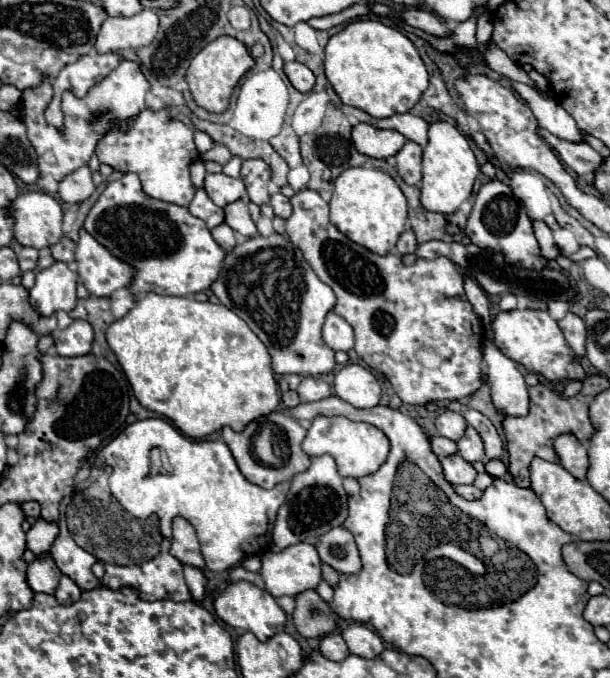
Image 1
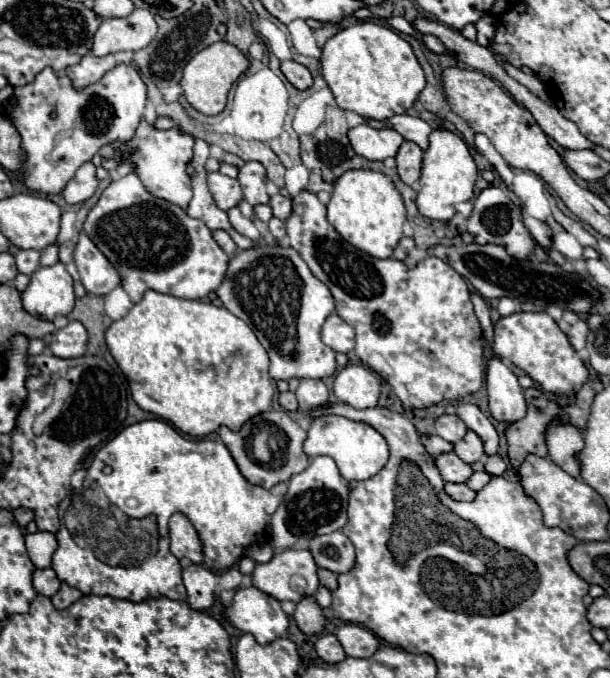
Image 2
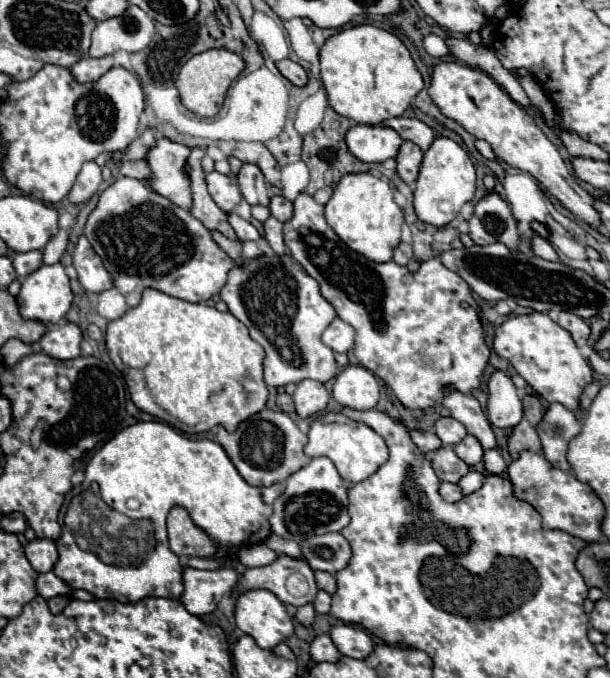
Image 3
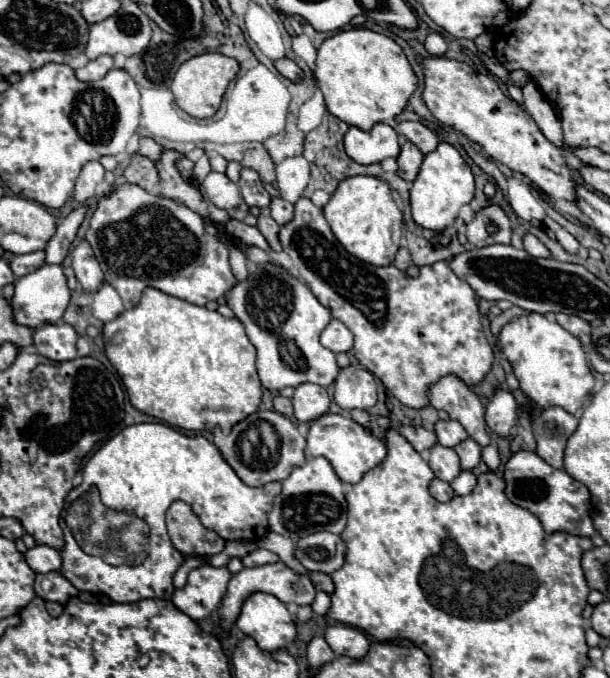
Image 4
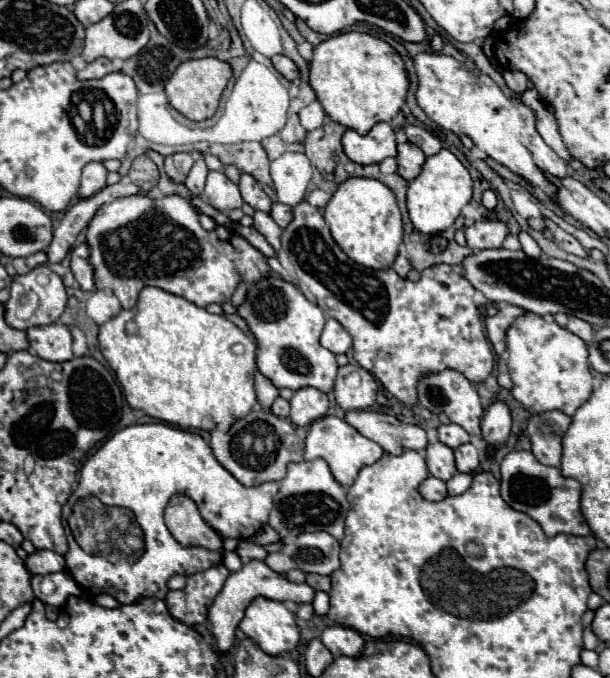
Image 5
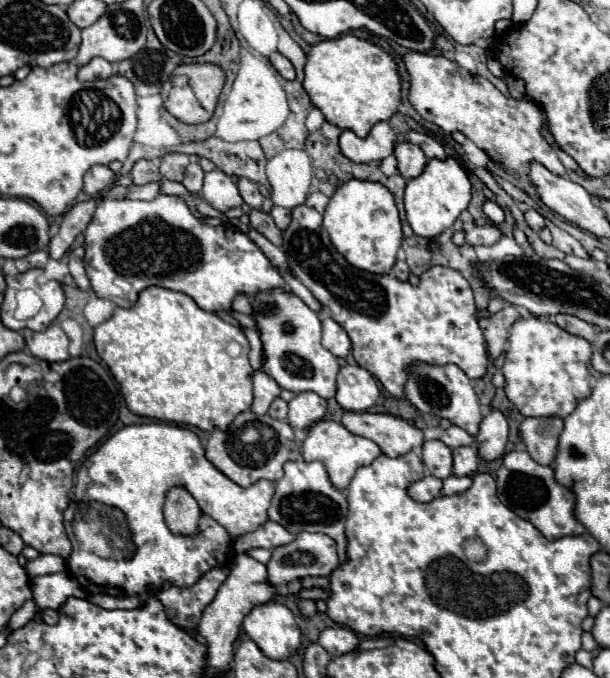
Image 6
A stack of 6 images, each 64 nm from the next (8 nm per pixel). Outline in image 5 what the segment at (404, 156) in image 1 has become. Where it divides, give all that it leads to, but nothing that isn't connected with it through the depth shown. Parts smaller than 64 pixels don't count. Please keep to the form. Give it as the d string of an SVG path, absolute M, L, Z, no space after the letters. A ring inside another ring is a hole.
M404 142L404 144L398 144L396 160L398 160L398 174L404 180L410 182L410 180L414 180L420 174L426 156L424 156L424 152L418 146L414 146L410 142Z

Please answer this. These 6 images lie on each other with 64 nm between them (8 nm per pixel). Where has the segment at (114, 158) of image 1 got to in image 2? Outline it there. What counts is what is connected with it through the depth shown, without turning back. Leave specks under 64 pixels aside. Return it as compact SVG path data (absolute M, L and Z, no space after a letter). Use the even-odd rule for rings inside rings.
M144 118L138 124L136 136L132 140L126 140L124 144L120 144L118 140L112 142L112 148L124 152L124 162L134 166L134 172L142 180L144 188L148 188L148 192L152 192L152 196L168 200L180 208L188 208L188 204L192 200L192 182L186 172L186 168L192 160L192 146L194 146L192 134L180 130L178 126L174 126L170 130L158 130L152 122L148 122Z

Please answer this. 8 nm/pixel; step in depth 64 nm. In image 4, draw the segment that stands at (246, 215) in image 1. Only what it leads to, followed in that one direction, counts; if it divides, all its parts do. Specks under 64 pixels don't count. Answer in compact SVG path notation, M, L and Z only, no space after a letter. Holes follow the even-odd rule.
M232 218L232 220L226 224L226 234L232 236L232 240L236 240L236 242L240 242L240 244L254 244L254 246L258 246L258 248L262 248L262 250L270 250L268 242L264 240L264 236L260 234L258 228L248 226L248 224L244 224L244 222L236 220L236 218Z

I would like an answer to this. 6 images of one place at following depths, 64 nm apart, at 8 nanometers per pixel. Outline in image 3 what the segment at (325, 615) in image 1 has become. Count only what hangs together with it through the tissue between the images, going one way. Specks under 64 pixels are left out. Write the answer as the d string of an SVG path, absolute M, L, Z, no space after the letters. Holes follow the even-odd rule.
M304 604L298 608L296 612L296 620L302 624L302 626L312 626L314 624L314 618L316 618L316 610L312 604Z

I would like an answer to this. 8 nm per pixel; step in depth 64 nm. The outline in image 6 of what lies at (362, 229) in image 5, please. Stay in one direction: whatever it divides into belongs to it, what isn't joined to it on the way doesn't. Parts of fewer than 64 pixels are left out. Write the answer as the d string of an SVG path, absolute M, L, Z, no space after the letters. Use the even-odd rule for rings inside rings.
M348 180L330 198L324 212L324 228L330 234L336 250L356 268L386 274L396 262L396 252L402 244L402 226L394 196L380 182Z

